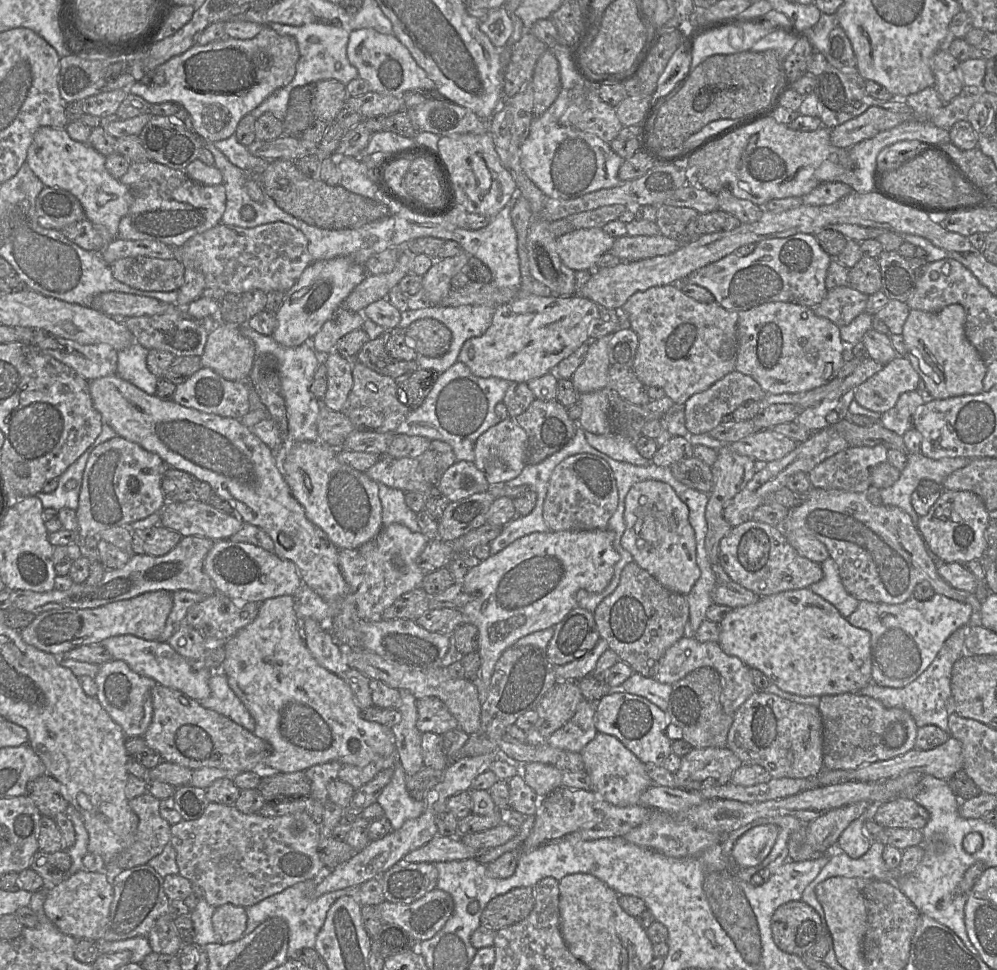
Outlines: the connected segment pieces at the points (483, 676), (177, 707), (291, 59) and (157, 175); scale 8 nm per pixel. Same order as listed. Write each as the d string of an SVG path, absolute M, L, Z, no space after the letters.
M609 529L603 530L590 530L590 531L549 531L546 533L543 532L534 532L523 536L513 543L508 545L506 548L500 552L490 555L487 559L483 560L479 565L474 566L469 569L466 576L460 581L463 587L463 590L470 595L470 601L460 609L463 617L464 623L470 623L475 625L479 631L479 655L481 658L481 666L479 669L479 676L475 685L479 693L480 702L486 699L487 691L490 685L491 677L494 671L494 667L501 654L508 648L514 646L516 642L533 632L544 630L550 627L554 627L558 624L563 618L578 604L578 598L584 593L600 593L602 592L610 583L616 563L620 560L620 554L614 548L614 539L615 534Z
M157 683L151 696L153 717L143 739L163 760L191 770L210 767L229 771L233 775L262 771L263 760L273 750L270 743L229 717L204 708L197 700L176 689Z
M265 25L263 29L252 39L234 39L229 36L221 39L219 41L214 41L207 45L195 45L191 47L189 50L184 52L183 54L174 56L170 58L167 62L159 65L152 71L148 72L142 80L135 82L130 87L125 87L123 89L127 89L127 91L134 95L139 95L147 102L151 104L159 104L164 102L172 102L184 107L187 112L190 114L193 127L196 133L208 141L219 141L224 140L235 134L236 128L238 126L239 121L247 114L252 112L256 107L258 107L266 98L268 98L273 92L276 90L285 87L288 85L295 76L296 72L296 64L299 59L299 50L298 45L295 38L286 35L280 35L268 25Z
M152 160L131 163L120 181L131 193L130 208L118 226L118 237L125 240L154 240L179 247L191 237L220 224L226 208L227 197L223 184L209 186L197 183L185 171L172 169Z

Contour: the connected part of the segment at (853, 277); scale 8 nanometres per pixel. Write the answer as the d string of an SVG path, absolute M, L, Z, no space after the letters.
M861 257L848 270L848 285L867 296L881 291L882 278L877 258Z

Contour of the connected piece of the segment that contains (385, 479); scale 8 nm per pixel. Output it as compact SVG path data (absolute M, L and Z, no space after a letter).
M383 455L364 473L379 484L405 493L426 494L433 487L425 480L417 458L392 458Z

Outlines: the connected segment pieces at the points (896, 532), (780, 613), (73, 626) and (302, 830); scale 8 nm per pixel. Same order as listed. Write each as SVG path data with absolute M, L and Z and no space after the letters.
M813 487L806 493L804 501L790 509L788 516L778 524L777 528L786 533L800 533L812 536L821 541L838 568L839 576L845 590L858 601L869 601L884 604L901 604L911 597L913 589L919 583L928 583L935 593L947 598L968 604L972 614L967 626L981 626L981 602L972 593L953 588L938 573L937 565L931 560L928 548L913 524L910 516L902 509L894 506L873 505L865 493L827 490Z
M809 588L787 590L760 597L754 603L732 610L719 623L719 646L748 667L762 671L781 690L799 696L859 693L871 683L870 633L851 625L827 600Z
M167 590L146 592L97 608L61 607L39 613L28 626L20 630L20 635L27 644L55 656L62 656L81 645L98 644L106 638L124 634L146 640L157 640L165 627L172 607L172 592Z
M209 802L200 818L182 819L171 825L170 830L170 843L176 852L179 874L201 887L202 898L213 907L230 903L246 908L327 871L318 853L318 845L323 837L322 825L315 823L305 812L265 817L260 813L244 814L235 805Z

